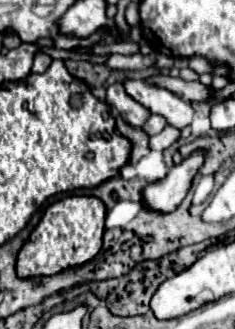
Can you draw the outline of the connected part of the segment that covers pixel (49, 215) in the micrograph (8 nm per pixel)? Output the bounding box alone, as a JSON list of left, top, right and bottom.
[18,196,106,276]

